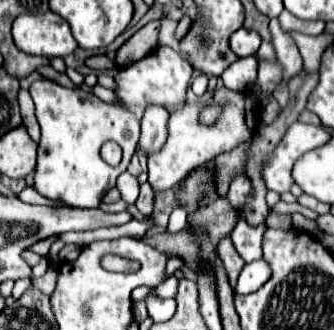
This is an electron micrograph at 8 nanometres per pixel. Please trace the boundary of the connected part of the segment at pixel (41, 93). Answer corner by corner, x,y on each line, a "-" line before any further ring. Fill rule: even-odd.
158,46
154,52
150,52
142,60
138,60
126,68
120,68
120,72
114,76
116,102
112,102
112,104
106,104
100,98
94,98
92,94
84,94
82,88
66,88
52,80
36,80
30,86
30,94
36,104
36,118
42,128
42,138
38,144
38,164
34,170
34,188
42,196
52,198
52,200
62,200
64,204
74,206
74,208
96,208
100,204
102,196
106,194
106,190
114,186
116,178
126,170
132,154
136,152
138,136
140,136
140,120
142,120
144,108
148,108
148,104
158,104
158,106
172,110
180,104
184,104
192,72
194,72
192,66
176,50
172,50
170,46
-
108,140
118,142
124,152
122,162
118,166
106,164
100,156
100,146

